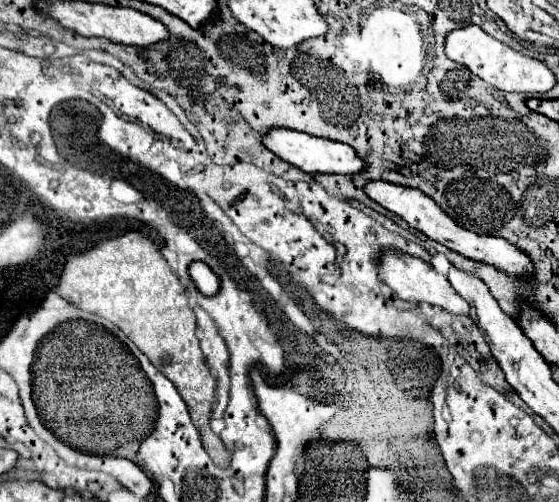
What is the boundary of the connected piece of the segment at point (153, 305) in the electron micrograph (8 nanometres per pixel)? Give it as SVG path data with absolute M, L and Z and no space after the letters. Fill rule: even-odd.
M129 231L121 237L99 241L93 249L67 257L59 287L55 291L79 309L115 323L139 347L139 351L149 357L149 361L181 393L189 407L191 419L201 433L203 447L211 455L213 463L227 469L231 465L231 453L209 427L215 401L215 377L211 375L205 355L199 349L199 339L195 335L195 313L189 307L185 287L169 269L157 245L139 231Z

